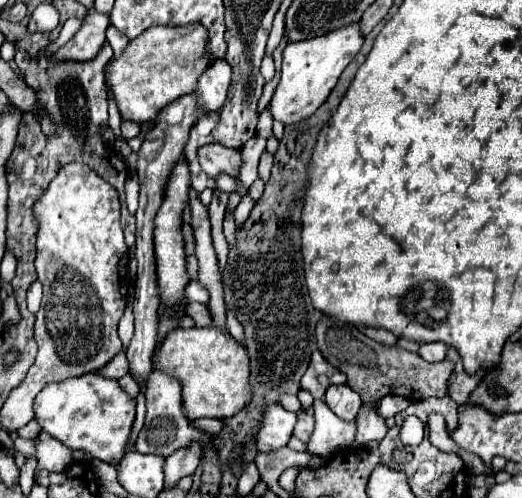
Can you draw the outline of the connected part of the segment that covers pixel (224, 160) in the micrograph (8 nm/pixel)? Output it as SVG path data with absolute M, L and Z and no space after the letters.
M207 143L197 149L197 157L201 161L201 169L209 177L217 177L219 173L229 173L235 175L235 169L241 165L241 155L239 151L227 149L219 143Z

